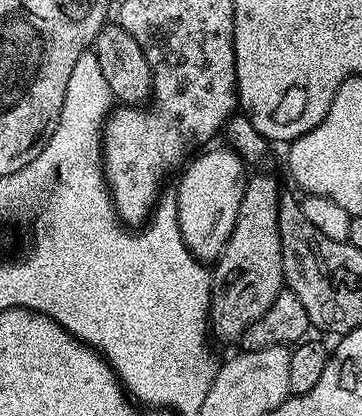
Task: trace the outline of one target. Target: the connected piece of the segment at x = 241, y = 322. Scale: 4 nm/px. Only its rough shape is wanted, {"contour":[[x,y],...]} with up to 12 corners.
{"contour":[[250,175],[212,265],[209,327],[229,344],[283,291],[282,185]]}

